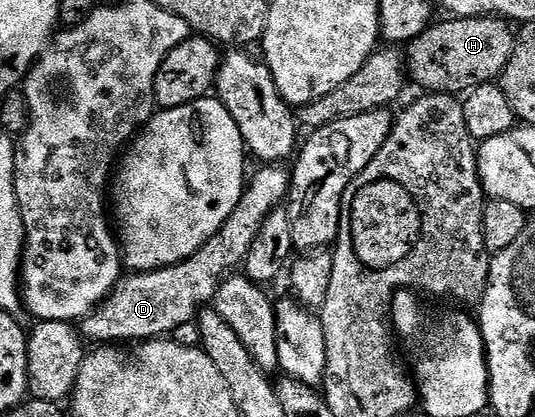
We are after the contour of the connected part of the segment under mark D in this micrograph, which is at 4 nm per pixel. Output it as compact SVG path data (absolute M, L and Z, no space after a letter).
M267 163L259 167L255 178L253 173L246 182L233 215L229 215L219 232L213 234L193 255L176 265L166 265L163 269L128 272L115 284L111 294L100 301L88 317L83 318L82 336L88 342L99 341L95 343L146 343L152 339L166 338L174 334L171 333L174 329L179 329L190 321L192 324L197 315L214 302L217 287L221 287L224 279L232 276L244 264L266 217L288 200L291 175L283 168L279 163Z

